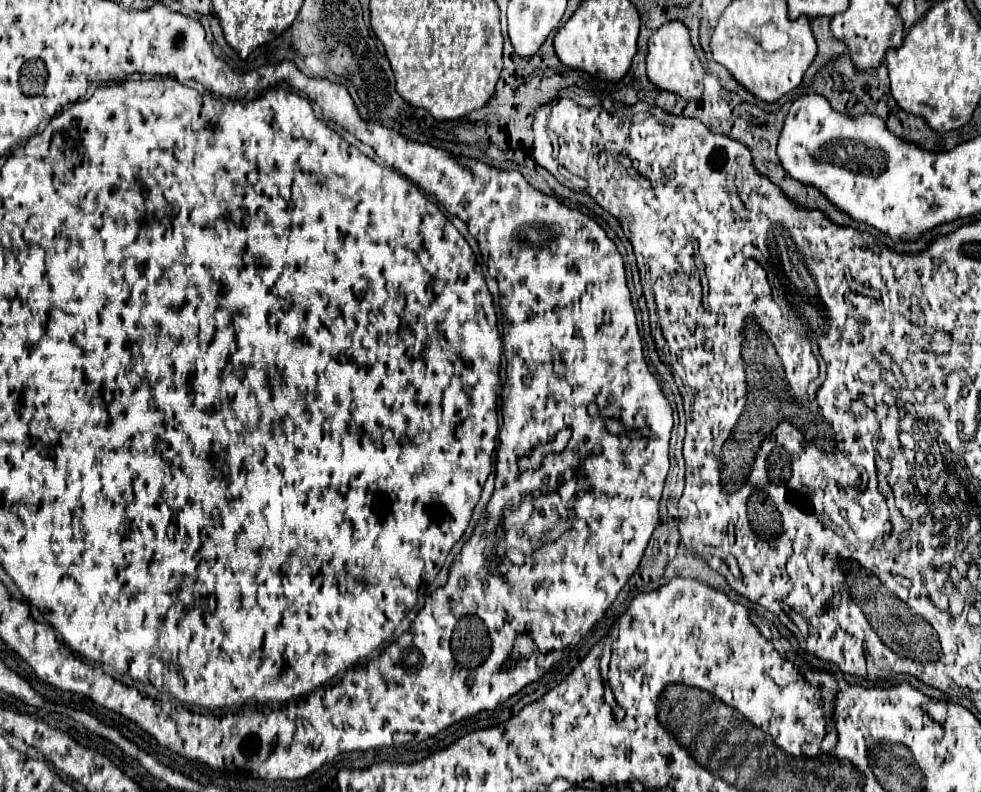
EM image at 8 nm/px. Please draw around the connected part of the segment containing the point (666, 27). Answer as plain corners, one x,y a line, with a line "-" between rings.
681,20
665,22
661,28
653,32
649,38
649,54
647,54
647,76
649,80
667,92
675,92
685,100
699,100
703,94
703,76
705,68
697,58
697,52
691,44
689,28

